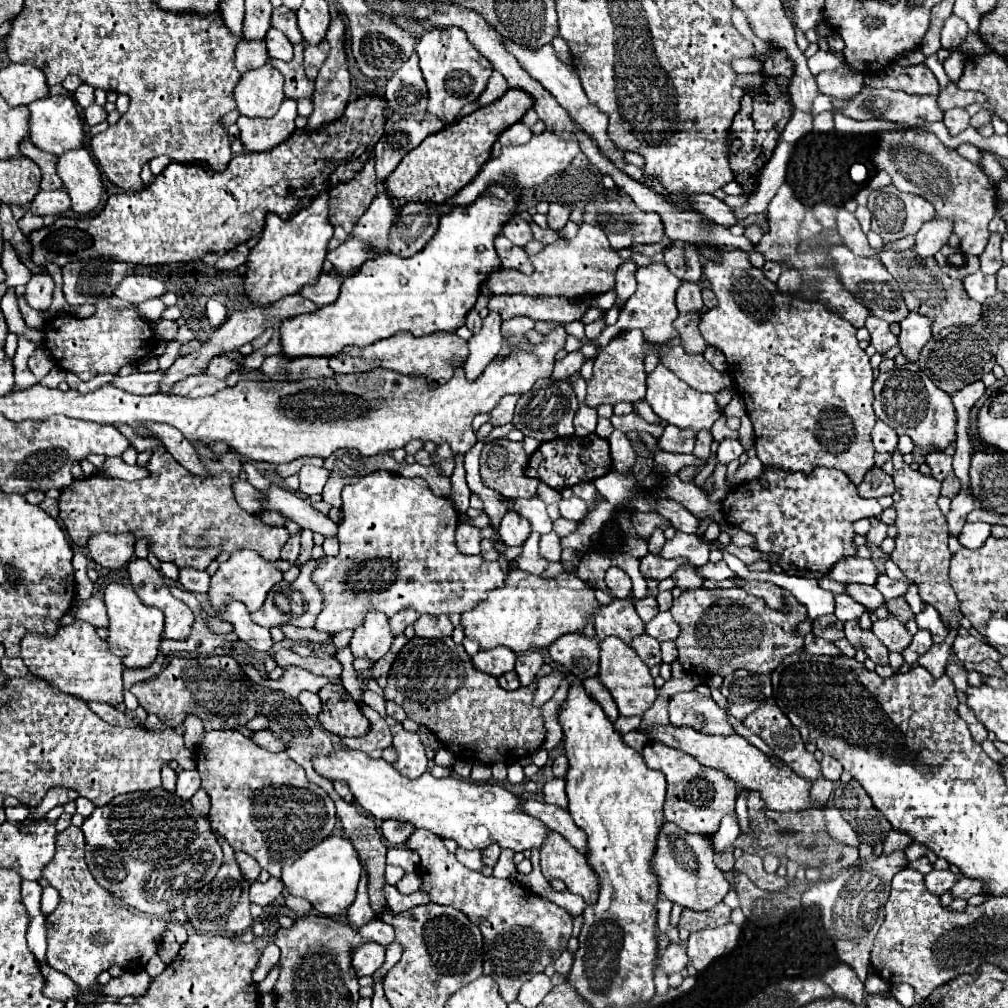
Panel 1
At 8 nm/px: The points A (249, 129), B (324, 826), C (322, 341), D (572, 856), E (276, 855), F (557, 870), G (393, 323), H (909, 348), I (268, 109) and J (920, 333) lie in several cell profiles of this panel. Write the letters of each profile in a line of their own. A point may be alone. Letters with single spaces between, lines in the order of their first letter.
A
B E
C G
D F
H J
I

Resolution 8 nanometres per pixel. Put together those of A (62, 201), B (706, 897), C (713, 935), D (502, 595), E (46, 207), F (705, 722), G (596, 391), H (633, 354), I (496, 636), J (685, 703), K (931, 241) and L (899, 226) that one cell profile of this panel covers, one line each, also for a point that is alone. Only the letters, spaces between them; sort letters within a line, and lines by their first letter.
A E
B
C
D I
F J
G H
K
L

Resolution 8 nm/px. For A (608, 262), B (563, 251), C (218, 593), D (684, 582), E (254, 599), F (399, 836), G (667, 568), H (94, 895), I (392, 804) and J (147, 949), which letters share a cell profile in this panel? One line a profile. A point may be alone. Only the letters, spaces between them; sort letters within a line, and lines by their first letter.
A B
C E
D
F
G
H J
I

